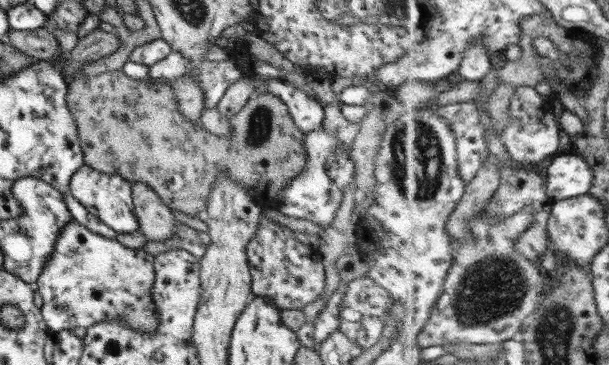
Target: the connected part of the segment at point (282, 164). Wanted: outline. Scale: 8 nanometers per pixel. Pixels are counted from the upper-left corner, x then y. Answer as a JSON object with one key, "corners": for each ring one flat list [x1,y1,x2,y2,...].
{"corners":[[108,71,106,73,99,73,95,76,77,75,67,81,67,92,65,95,65,104,68,111,71,113,73,120,76,124,78,131,78,139,80,141,81,152,83,153,83,164,88,165,90,168,104,174,115,174,128,182,138,182,146,184,150,189,156,192,156,196,168,207,170,210,178,211,190,217,203,217,206,209,206,203,208,203,208,192,214,187,214,183,218,181,218,177,222,173,226,173,226,177,233,179,236,185,245,189,245,192,250,196,253,201,262,201,264,197,264,191,266,191,265,198,271,198,272,195,277,198,278,190,286,185,290,179,298,177,300,173,306,169,306,153,304,151,304,137,300,130,296,127,296,124,291,120,286,105,282,103,277,97,272,94,264,93,255,95,253,98,247,99,245,106,242,107,238,113,235,113,232,117,225,119,225,128,228,129,227,133,224,131,224,135,216,136,210,134,200,124,192,124,186,121,180,114,177,108,176,98,171,92,171,86,162,81,152,81,148,78,145,80,134,80,129,78,122,72]]}

